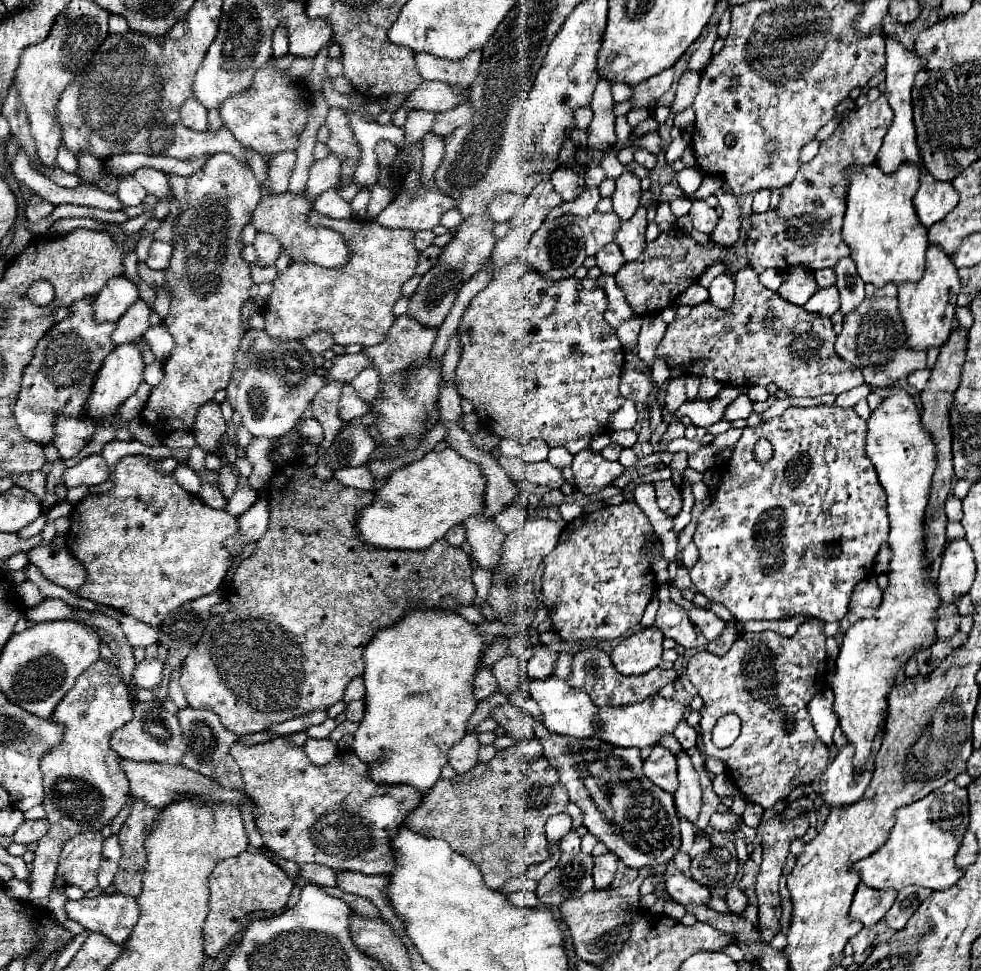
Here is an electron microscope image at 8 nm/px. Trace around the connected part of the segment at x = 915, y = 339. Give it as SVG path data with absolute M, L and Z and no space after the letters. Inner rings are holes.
M936 244L928 246L926 252L926 272L918 282L898 284L898 308L906 326L908 346L914 350L928 350L930 346L942 346L954 326L954 310L956 298L960 292L960 280L956 274L956 266L950 256L942 252Z

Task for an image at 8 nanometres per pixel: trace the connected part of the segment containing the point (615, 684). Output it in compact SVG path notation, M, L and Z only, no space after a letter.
M580 646L578 652L572 654L572 670L566 678L566 684L584 690L596 706L624 706L632 702L642 702L644 698L658 694L660 688L676 682L678 678L678 672L674 668L672 670L654 668L640 676L622 676L620 672L616 672L616 668L610 666L610 662L612 662L610 654L600 650L598 646Z

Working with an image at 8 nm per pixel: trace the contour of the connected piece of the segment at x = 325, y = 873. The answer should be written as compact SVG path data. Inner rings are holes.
M302 864L300 876L318 886L336 886L336 872L322 864Z

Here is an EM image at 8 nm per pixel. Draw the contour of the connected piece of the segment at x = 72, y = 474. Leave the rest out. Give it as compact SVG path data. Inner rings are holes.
M92 454L84 460L80 460L76 466L66 468L62 476L64 484L68 488L72 486L96 486L108 480L108 466L100 454Z

